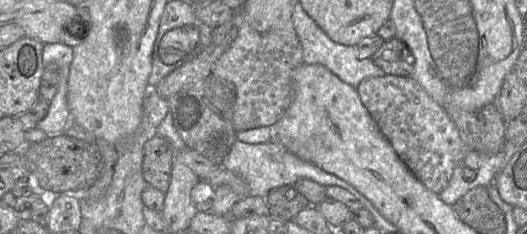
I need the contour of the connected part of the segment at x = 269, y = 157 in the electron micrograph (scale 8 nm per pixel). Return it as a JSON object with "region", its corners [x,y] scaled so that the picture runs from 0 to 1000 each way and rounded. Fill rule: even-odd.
{"region":[[[448,598],[419,709],[454,752],[469,786],[476,842],[503,846],[522,803],[558,791],[567,765],[581,761],[615,799],[647,799],[677,846],[677,825],[668,791],[657,791],[647,778],[645,761],[622,744],[592,697],[571,684],[541,637],[524,598],[495,615],[469,615]]]}

